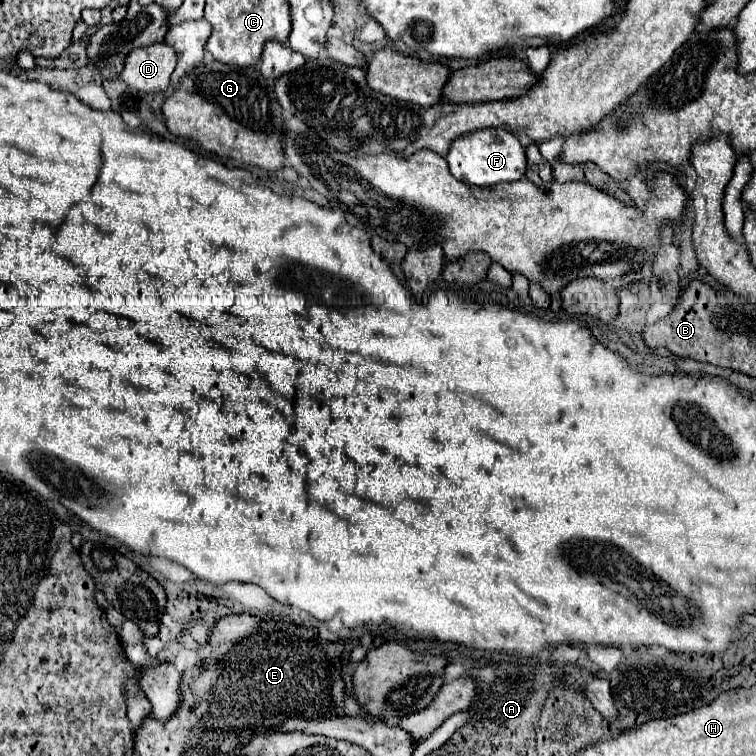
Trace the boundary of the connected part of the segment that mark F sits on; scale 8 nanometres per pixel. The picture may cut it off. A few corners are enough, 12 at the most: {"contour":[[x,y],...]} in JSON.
{"contour":[[505,128],[473,130],[449,148],[457,180],[517,182],[525,148]]}

